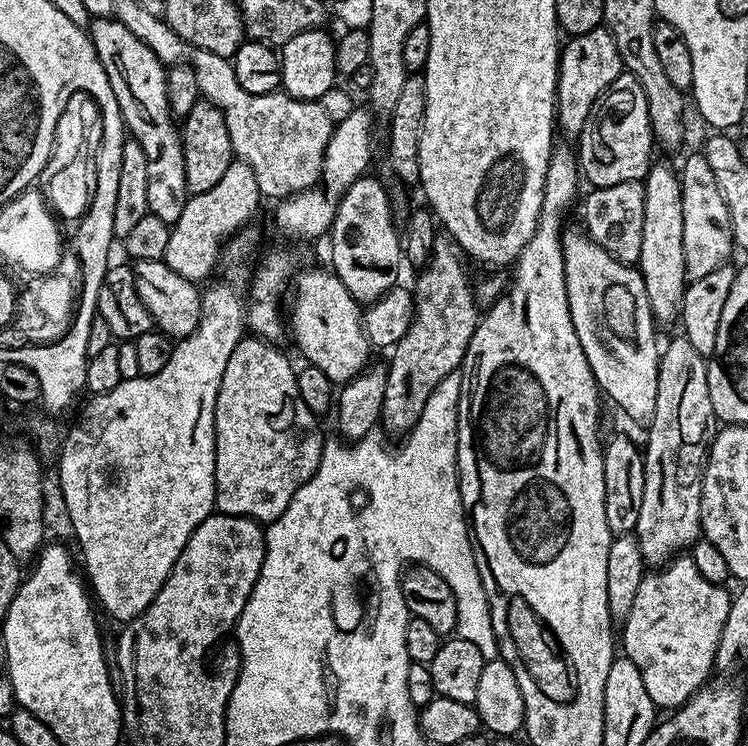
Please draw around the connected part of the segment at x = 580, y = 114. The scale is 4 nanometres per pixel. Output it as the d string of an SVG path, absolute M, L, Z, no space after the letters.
M601 26L590 30L581 36L573 36L561 47L560 50L560 73L556 79L556 118L555 123L572 138L579 138L586 122L590 118L592 109L596 107L604 91L622 74L622 65L618 46L614 46L614 38L608 33L608 29Z

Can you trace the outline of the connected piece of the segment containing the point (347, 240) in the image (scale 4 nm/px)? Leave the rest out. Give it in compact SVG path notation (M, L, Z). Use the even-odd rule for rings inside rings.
M372 174L360 176L340 199L330 231L332 238L331 271L350 290L361 305L367 306L382 298L398 284L403 249L396 234L390 212L390 200L383 184Z

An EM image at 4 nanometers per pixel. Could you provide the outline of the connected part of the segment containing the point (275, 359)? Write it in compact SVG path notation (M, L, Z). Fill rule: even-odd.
M245 338L234 346L234 354L230 354L230 362L226 362L226 370L222 374L222 386L216 399L214 426L216 427L216 508L226 516L245 516L257 522L271 522L290 506L290 498L316 473L320 459L324 457L326 436L320 433L321 421L310 410L306 410L306 402L302 402L302 394L298 394L296 381L297 369L276 349L275 343L259 338Z

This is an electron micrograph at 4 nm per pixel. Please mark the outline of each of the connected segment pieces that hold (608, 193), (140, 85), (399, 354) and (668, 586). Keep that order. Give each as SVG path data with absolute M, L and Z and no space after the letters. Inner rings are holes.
M643 180L592 188L589 193L584 200L583 231L616 260L635 265L642 254L642 217L646 214L646 190Z
M96 18L91 21L92 45L106 70L110 90L114 90L115 107L120 107L120 116L127 135L142 146L146 153L148 183L148 211L162 218L169 226L182 218L182 206L190 195L186 186L186 158L181 129L172 115L166 98L166 66L146 46L138 42L122 22L115 18Z
M447 234L437 235L433 252L423 268L419 269L414 287L412 321L406 334L391 349L392 360L387 361L386 398L382 402L382 428L392 436L407 437L422 418L430 394L446 378L457 371L468 356L470 338L478 323L478 301L473 281L468 281L464 269L465 253Z
M688 554L677 555L663 570L649 571L638 586L634 610L622 622L622 652L638 666L642 682L646 682L646 694L657 709L679 708L705 687L704 679L714 672L718 638L722 638L722 626L726 626L726 614L730 614L732 605L728 590L706 582Z

